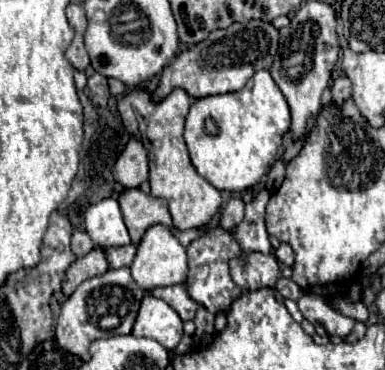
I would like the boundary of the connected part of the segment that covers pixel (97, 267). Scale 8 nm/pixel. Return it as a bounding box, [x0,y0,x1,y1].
[63,249,109,295]

